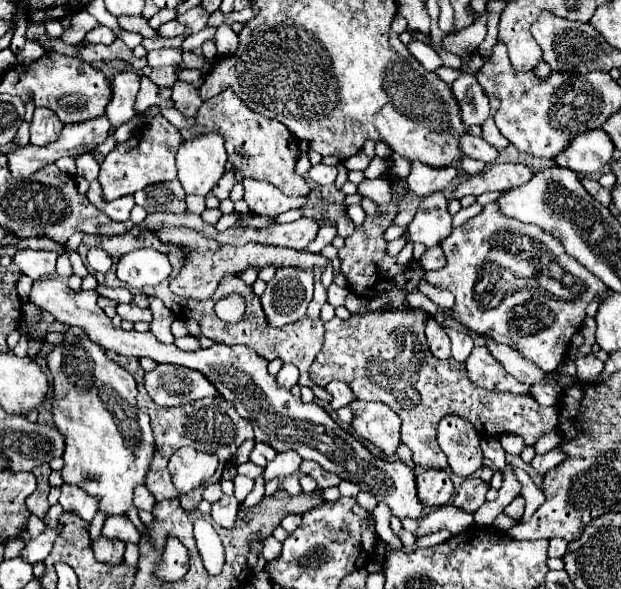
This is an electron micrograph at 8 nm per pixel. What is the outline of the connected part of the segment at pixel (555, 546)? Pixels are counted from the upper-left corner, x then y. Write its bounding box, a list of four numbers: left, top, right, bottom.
[548,538,568,558]

